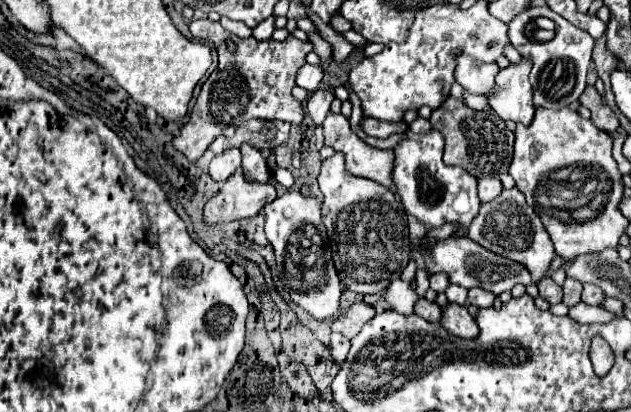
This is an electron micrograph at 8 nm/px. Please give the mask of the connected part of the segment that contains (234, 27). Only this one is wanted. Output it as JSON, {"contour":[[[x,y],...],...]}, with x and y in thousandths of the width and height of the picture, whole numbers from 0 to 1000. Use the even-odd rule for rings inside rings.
{"contour":[[[352,41],[349,56],[352,56],[365,80],[371,80],[371,85],[377,85],[377,90],[396,90],[396,85],[399,85],[399,70],[396,70],[390,56],[384,56],[384,51],[368,51],[368,46],[361,46],[361,41]]]}

